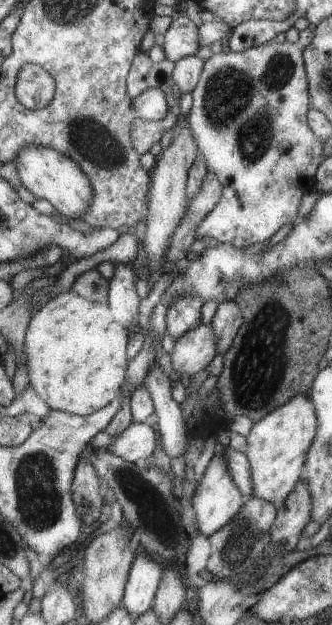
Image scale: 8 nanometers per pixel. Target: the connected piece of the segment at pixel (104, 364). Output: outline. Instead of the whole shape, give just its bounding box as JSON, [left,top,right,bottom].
[24,293,126,416]

